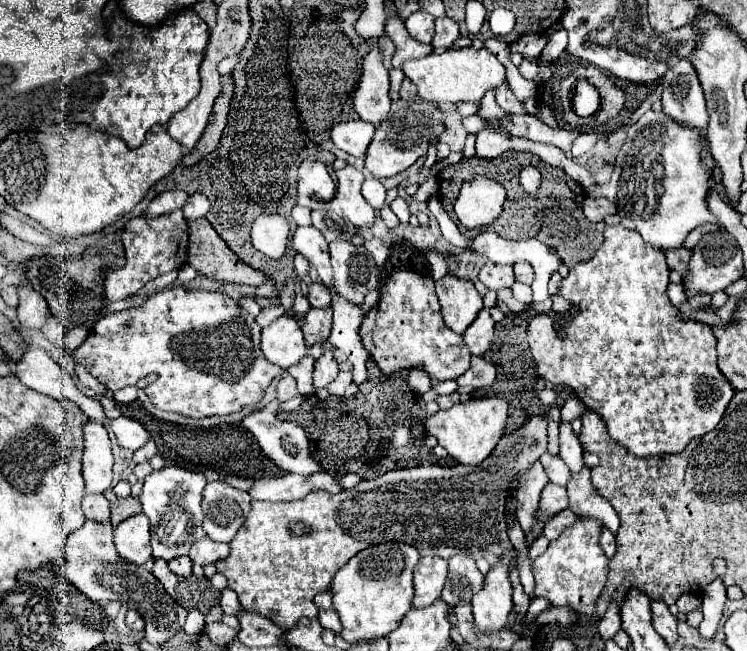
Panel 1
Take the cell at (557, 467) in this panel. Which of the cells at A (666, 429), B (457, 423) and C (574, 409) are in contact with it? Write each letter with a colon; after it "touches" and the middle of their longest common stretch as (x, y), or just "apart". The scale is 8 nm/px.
A: apart
B: apart
C: apart

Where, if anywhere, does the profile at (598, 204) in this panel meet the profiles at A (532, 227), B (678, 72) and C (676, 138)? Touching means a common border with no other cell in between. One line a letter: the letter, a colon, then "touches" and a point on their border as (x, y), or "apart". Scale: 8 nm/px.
A: touches (585, 215)
B: apart
C: touches (611, 202)

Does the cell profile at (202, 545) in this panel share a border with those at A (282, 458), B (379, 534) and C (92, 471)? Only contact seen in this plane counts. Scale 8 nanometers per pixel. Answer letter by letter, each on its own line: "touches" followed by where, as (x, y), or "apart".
A: apart
B: touches (227, 554)
C: apart

